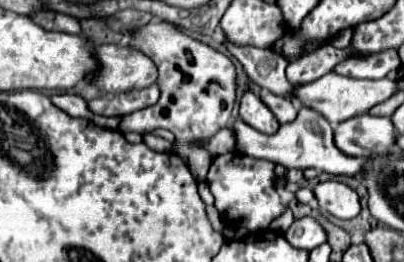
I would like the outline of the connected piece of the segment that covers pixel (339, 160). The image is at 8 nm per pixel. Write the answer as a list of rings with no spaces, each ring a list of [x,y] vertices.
[[[301,106],[297,112],[297,118],[293,122],[281,124],[281,128],[273,134],[267,136],[263,132],[257,132],[251,126],[245,126],[241,120],[235,120],[231,124],[231,130],[235,134],[235,148],[239,154],[251,156],[251,158],[261,158],[261,160],[271,160],[275,164],[289,168],[315,168],[319,172],[327,174],[345,174],[345,176],[359,176],[359,166],[363,166],[363,160],[355,160],[349,156],[341,156],[341,152],[333,144],[333,134],[331,134],[331,124],[315,110]]]

